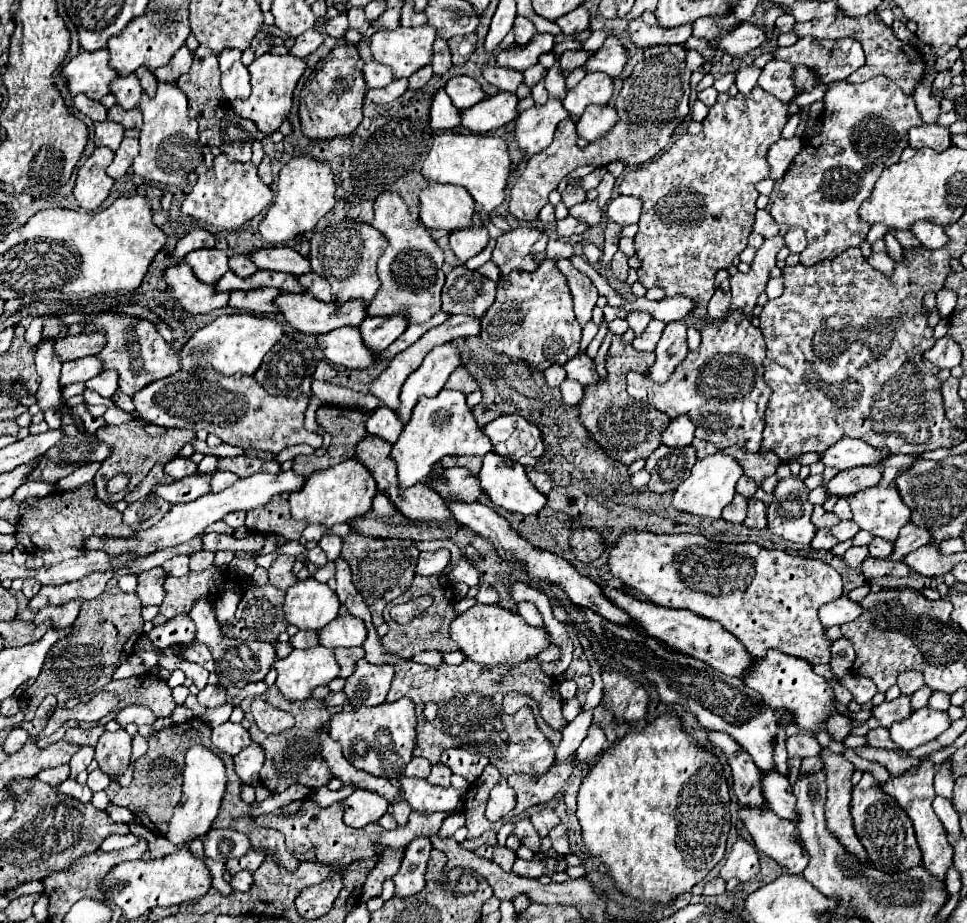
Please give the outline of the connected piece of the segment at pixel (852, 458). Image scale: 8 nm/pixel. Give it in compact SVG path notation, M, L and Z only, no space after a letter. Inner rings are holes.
M841 439L835 443L835 447L829 447L823 453L823 465L835 467L839 471L853 469L853 467L863 467L863 465L877 465L885 459L891 457L889 449L877 449L861 439Z

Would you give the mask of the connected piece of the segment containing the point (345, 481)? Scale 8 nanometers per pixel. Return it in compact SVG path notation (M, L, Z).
M343 459L341 463L311 473L299 491L289 495L291 515L293 519L305 519L307 523L323 523L333 527L337 523L345 523L351 517L365 515L371 509L373 497L377 495L375 479L369 469L357 459Z

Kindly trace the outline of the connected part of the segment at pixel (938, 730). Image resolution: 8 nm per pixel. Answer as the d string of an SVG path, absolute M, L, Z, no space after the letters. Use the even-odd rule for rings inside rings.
M923 707L919 711L913 711L913 715L903 723L891 725L889 733L891 733L891 739L901 749L909 751L937 739L945 729L949 729L949 725L951 725L951 719L947 711L935 711L931 707Z

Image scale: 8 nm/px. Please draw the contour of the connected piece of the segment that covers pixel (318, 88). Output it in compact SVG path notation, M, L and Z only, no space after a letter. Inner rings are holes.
M347 41L347 43L339 43L313 69L313 81L303 87L303 91L301 91L301 107L299 107L301 129L309 139L331 139L331 137L339 137L339 135L349 135L359 125L359 119L363 119L363 97L365 97L367 85L365 85L361 69L357 67L359 59L361 57L359 57L359 51L357 51L355 43Z

